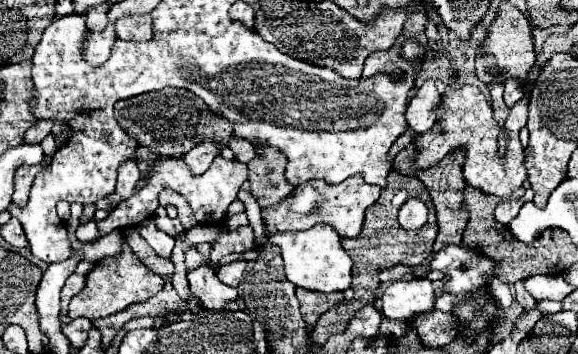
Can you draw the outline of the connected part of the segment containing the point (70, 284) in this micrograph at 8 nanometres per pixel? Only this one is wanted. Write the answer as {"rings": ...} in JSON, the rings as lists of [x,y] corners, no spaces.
{"rings":[[[72,273],[72,275],[66,279],[66,285],[64,285],[64,289],[62,289],[62,309],[60,309],[64,315],[68,313],[68,303],[70,303],[70,299],[84,289],[84,283],[86,283],[86,277],[84,277],[84,275],[78,275],[78,273]]]}

